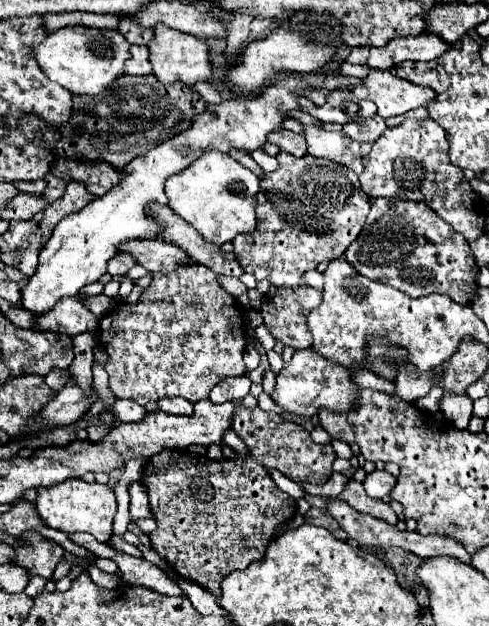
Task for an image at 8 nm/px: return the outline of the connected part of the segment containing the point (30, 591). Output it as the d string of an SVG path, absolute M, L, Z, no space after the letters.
M32 576L30 582L28 582L28 588L26 588L24 592L26 592L26 596L36 598L36 596L40 595L44 591L45 585L46 580L44 580L42 576Z

